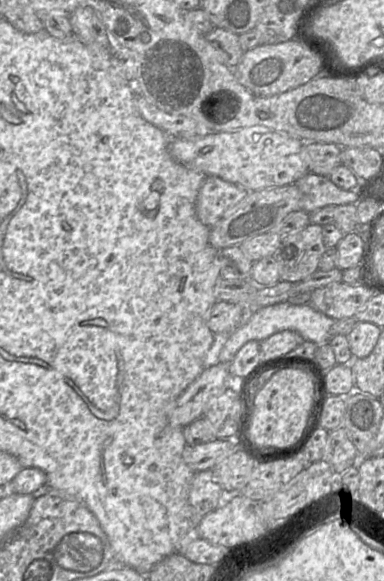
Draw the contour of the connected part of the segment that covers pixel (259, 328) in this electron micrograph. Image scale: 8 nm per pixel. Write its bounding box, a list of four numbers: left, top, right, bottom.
[219,301,332,363]

